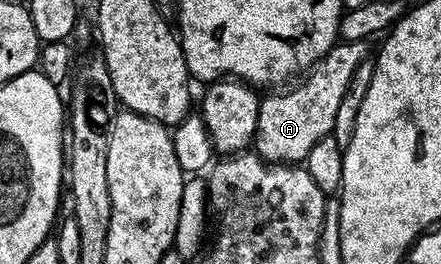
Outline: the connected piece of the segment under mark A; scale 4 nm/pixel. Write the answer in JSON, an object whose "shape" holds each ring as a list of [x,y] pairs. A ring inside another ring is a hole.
{"shape":[[[367,40],[338,42],[319,62],[312,65],[303,79],[296,82],[301,84],[293,83],[283,90],[268,94],[273,96],[265,95],[258,110],[254,141],[256,155],[270,164],[299,165],[310,154],[314,142],[332,135],[334,118],[338,115],[338,106],[346,94],[346,86],[350,86],[350,78],[356,67],[363,60],[369,59],[368,47],[370,44]]]}

